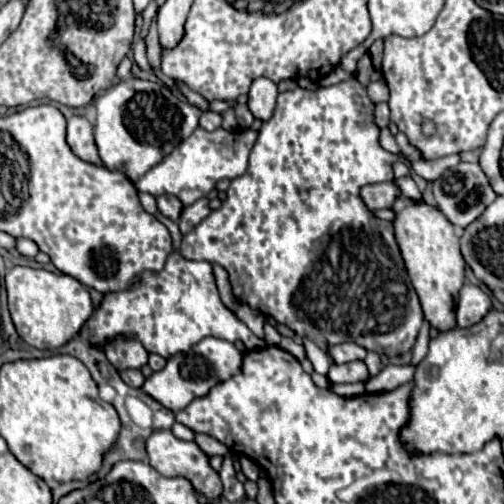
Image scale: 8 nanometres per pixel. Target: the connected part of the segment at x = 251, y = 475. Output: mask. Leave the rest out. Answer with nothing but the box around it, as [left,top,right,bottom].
[240,455,259,481]

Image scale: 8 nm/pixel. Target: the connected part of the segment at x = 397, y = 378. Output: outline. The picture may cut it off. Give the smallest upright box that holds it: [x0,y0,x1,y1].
[365,365,413,393]

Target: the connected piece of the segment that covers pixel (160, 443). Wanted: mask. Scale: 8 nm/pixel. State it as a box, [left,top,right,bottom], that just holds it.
[147,431,223,503]

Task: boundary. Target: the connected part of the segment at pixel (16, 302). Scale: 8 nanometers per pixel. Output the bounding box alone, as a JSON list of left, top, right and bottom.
[5,267,93,349]

